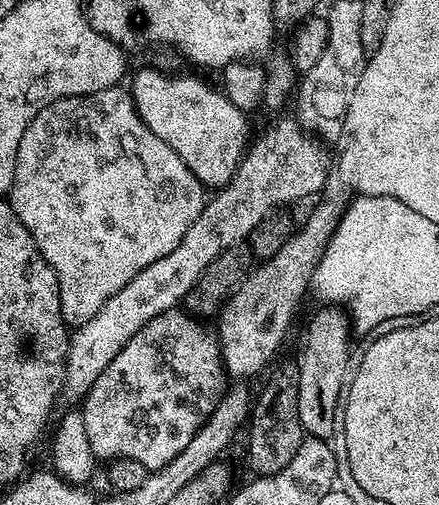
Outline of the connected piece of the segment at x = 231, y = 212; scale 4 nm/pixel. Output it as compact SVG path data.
M294 116L276 119L255 142L253 139L252 145L238 164L238 171L230 177L230 182L226 186L215 193L218 195L211 202L209 199L203 205L197 220L190 225L188 232L184 232L184 240L180 240L178 247L168 256L148 264L148 268L132 276L132 280L128 280L128 284L124 284L124 288L120 288L116 296L112 296L103 304L100 312L96 312L96 316L81 323L77 327L78 331L75 334L73 331L69 335L65 364L76 364L80 372L94 372L98 378L100 372L104 372L104 368L108 368L108 364L116 360L120 348L124 348L124 344L128 344L128 340L136 336L136 332L140 332L140 328L144 328L148 320L160 316L165 310L175 309L186 299L188 292L200 280L204 268L208 268L208 264L212 264L216 256L233 249L240 241L243 243L257 224L279 209L277 206L290 206L301 198L312 197L325 184L326 177L332 174L331 155L329 158L325 148L317 141L321 142L311 131L305 130Z

